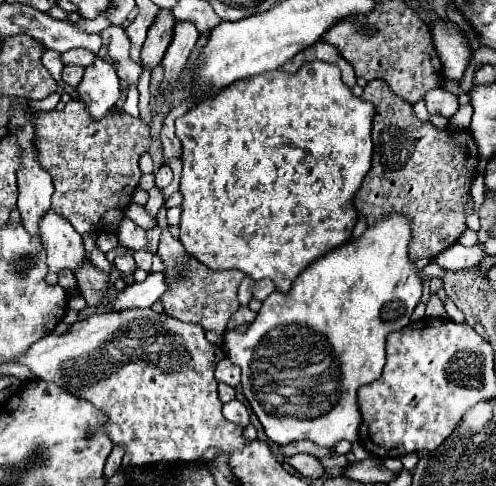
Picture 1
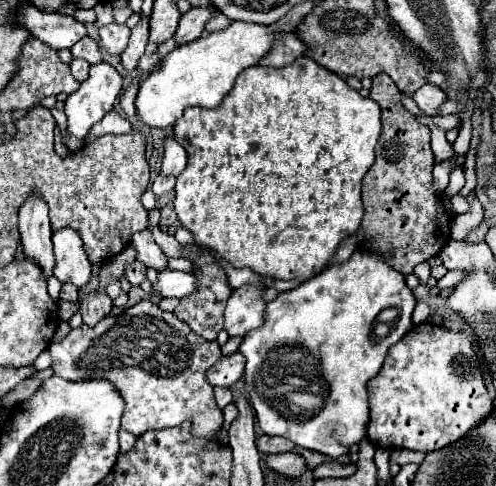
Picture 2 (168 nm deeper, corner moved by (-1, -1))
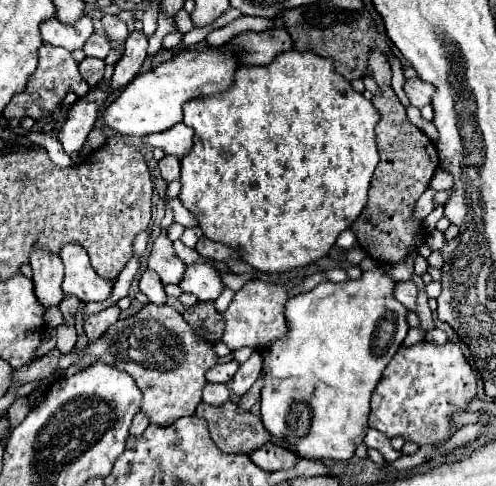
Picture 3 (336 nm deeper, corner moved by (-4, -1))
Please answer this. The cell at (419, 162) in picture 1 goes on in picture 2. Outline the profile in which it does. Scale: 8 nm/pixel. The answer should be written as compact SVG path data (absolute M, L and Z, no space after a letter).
M385 73L373 77L373 87L369 91L369 97L379 103L381 107L381 135L375 147L375 163L363 177L363 207L365 207L365 217L357 229L357 241L361 251L377 251L383 253L387 263L395 267L399 273L409 275L413 273L413 267L429 261L435 257L443 245L449 243L451 239L451 215L445 209L443 199L433 187L433 165L435 157L429 145L429 129L427 125L419 123L401 103L401 91L393 83L393 79Z

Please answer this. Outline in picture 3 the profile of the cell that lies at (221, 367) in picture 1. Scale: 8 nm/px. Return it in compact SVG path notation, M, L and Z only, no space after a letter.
M228 361L224 365L214 365L210 371L206 371L206 379L210 383L228 383L236 371L238 371L238 363Z

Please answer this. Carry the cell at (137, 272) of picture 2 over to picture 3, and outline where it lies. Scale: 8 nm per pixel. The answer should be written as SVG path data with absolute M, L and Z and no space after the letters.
M146 269L140 277L140 291L150 299L150 303L156 303L156 305L164 305L166 303L166 291L164 291L164 285L162 281L158 279L158 275L150 269Z

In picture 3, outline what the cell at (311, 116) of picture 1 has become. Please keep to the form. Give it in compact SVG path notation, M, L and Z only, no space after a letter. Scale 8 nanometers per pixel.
M292 49L292 51L276 55L270 65L262 65L262 67L242 65L234 73L234 83L228 91L184 103L184 123L194 129L194 145L184 155L184 159L180 159L180 183L182 183L180 201L190 213L194 213L194 217L198 217L202 233L208 239L234 247L242 255L242 259L258 271L286 273L290 269L310 265L316 259L328 255L328 251L336 243L336 237L358 219L358 215L362 213L366 205L370 179L378 165L378 151L376 151L376 137L374 137L374 127L378 121L380 121L380 113L372 105L372 101L356 93L352 85L334 71L332 59L318 57L312 51L298 53Z

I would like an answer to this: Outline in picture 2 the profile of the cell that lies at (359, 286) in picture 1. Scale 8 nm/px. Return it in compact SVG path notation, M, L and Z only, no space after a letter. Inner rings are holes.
M355 251L349 261L333 263L319 275L299 287L279 293L265 309L265 323L243 337L239 353L247 359L245 389L253 405L259 425L267 435L285 437L299 447L319 451L329 457L339 457L351 445L365 437L369 407L367 383L373 379L387 355L387 349L397 343L411 327L415 295L407 287L405 277L383 263L383 255ZM297 393L311 395L311 401L297 401Z

